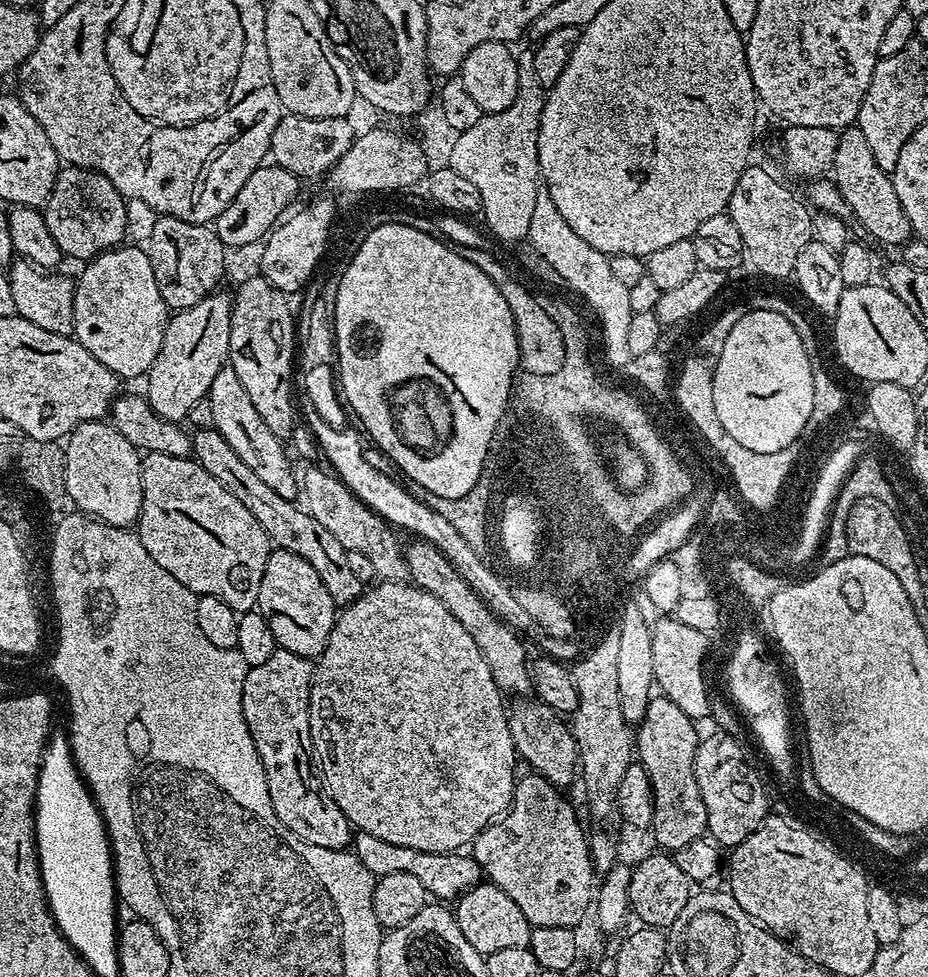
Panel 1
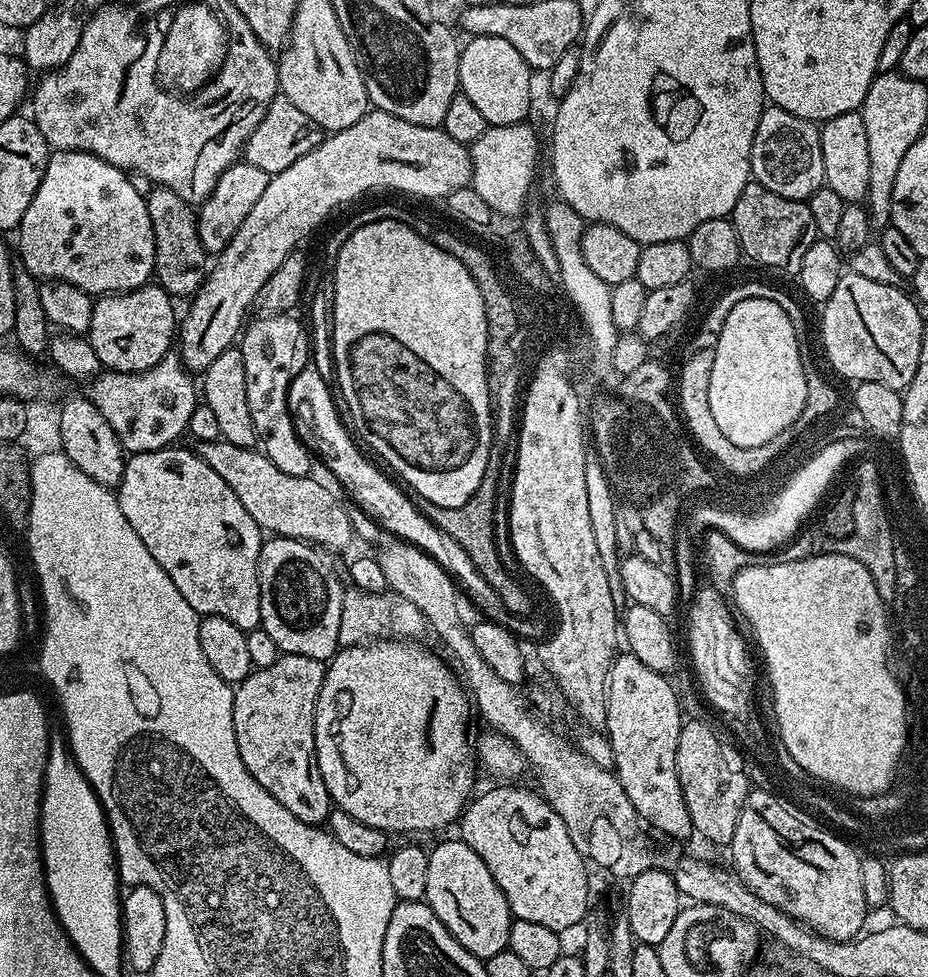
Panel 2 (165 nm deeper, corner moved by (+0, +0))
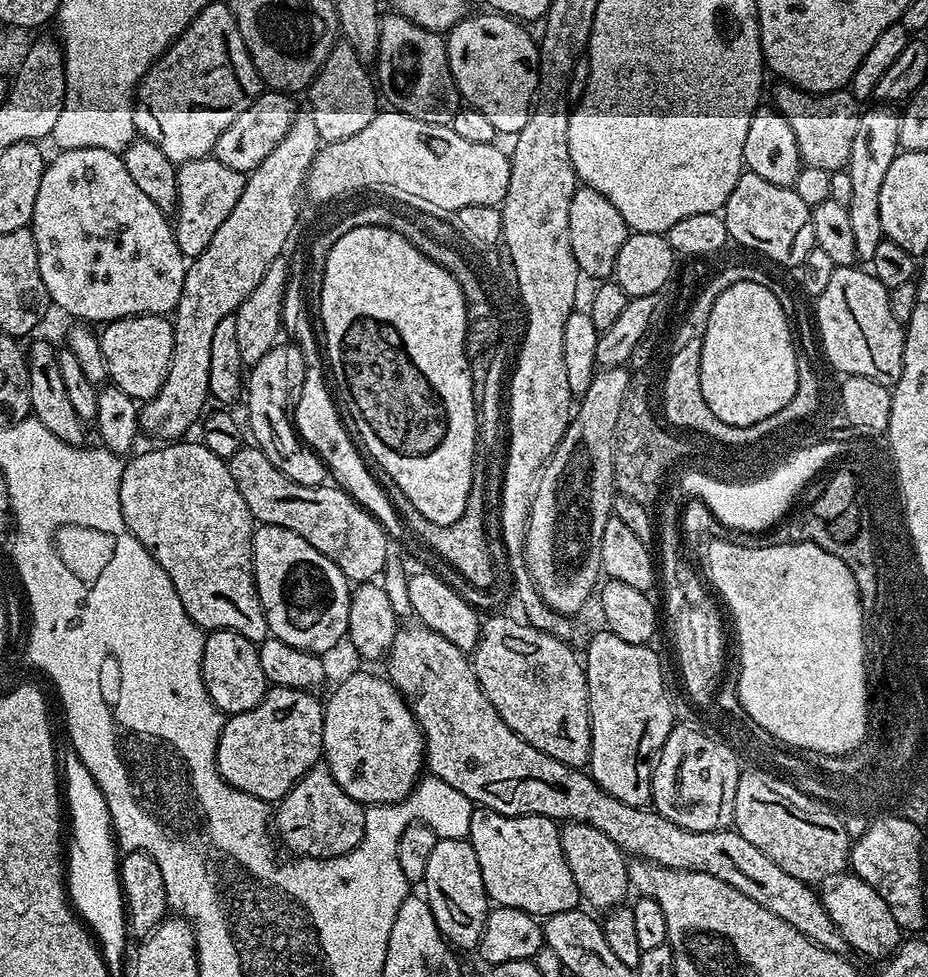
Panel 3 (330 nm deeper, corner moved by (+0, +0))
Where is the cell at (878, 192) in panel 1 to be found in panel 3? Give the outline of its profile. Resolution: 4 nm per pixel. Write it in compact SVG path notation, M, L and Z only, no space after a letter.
M781 83L779 87L774 107L790 122L790 130L794 130L794 138L798 138L801 161L809 168L831 173L845 171L858 134L861 101L855 100L848 90L814 93L793 88L791 84Z

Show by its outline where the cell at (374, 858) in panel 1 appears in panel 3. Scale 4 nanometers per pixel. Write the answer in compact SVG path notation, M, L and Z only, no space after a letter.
M321 762L312 767L275 805L274 832L279 843L284 843L292 851L289 853L293 857L309 856L325 860L357 848L364 837L365 819L365 805L343 792L338 782L334 782L327 764Z

